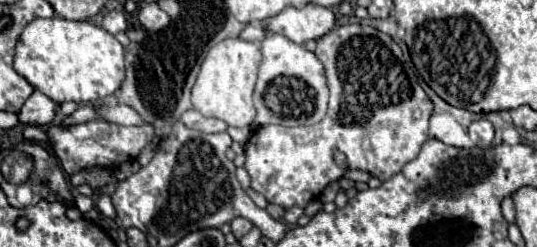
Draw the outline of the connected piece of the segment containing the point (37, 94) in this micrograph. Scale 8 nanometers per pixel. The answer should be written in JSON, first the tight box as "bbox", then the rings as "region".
{"bbox":[19,91,55,125],"region":[[[33,91],[25,101],[23,111],[19,111],[19,121],[23,125],[47,125],[55,117],[55,103],[41,91]]]}

